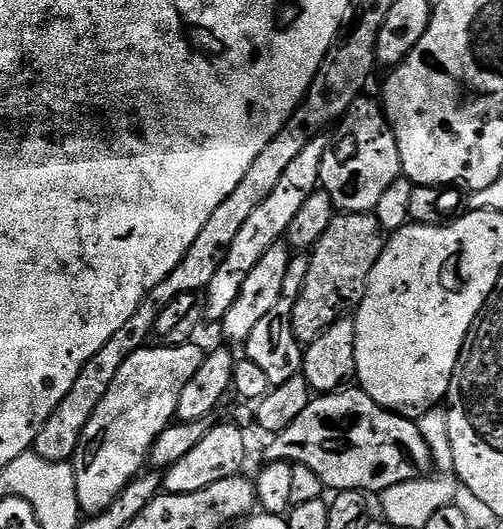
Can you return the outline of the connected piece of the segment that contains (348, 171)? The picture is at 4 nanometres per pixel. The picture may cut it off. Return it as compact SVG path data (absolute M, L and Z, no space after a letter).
M356 102L334 128L335 136L330 136L319 174L322 190L329 193L336 212L349 215L374 212L393 181L403 175L397 141L390 126L355 127L358 123L371 123L375 119L374 109L363 102Z

